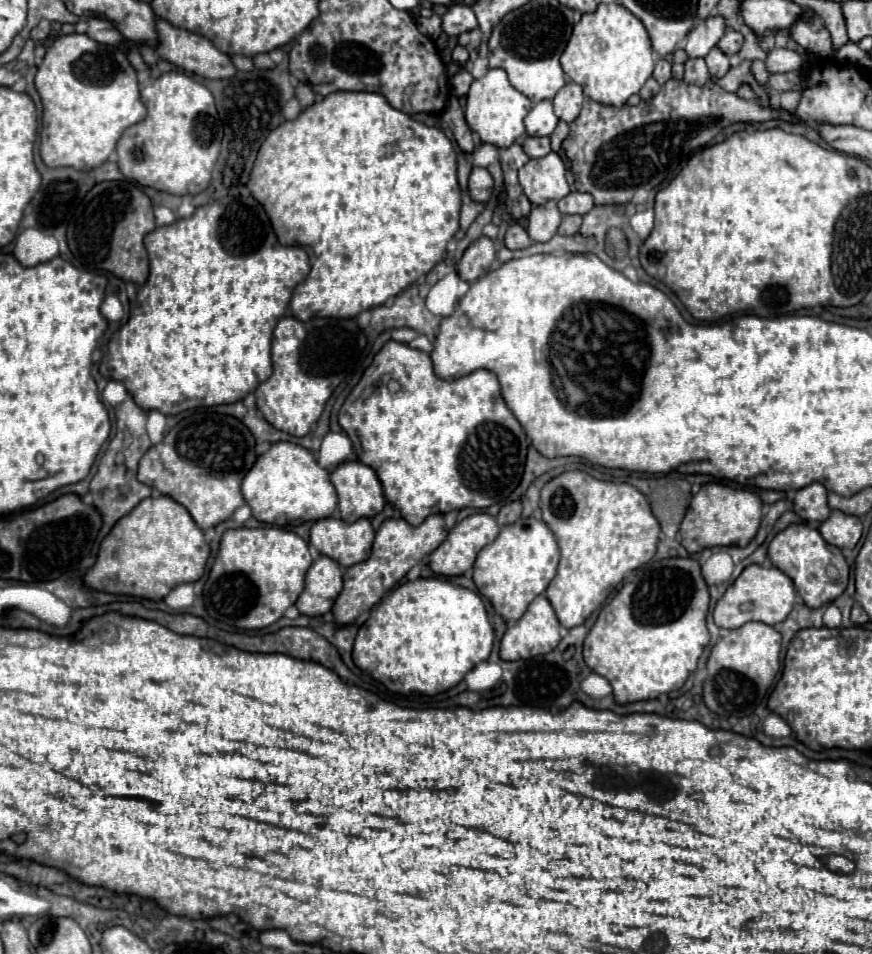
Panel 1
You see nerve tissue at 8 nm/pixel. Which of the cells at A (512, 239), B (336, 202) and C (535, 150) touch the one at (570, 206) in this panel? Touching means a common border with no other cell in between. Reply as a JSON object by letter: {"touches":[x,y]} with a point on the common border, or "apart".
{"A":"apart","B":"apart","C":"apart"}

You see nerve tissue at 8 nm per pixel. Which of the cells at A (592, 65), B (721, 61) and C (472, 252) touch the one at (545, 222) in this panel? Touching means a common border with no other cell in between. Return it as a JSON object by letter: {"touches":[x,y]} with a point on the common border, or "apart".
{"A":"apart","B":"apart","C":"apart"}

